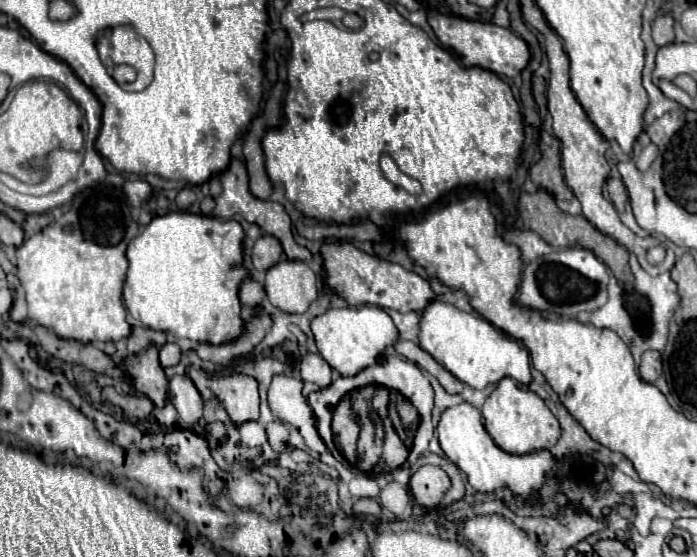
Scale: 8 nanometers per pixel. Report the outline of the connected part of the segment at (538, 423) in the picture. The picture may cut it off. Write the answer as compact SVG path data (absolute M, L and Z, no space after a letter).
M504 377L498 383L496 391L486 399L482 415L486 431L490 433L494 443L512 455L526 455L540 449L552 449L560 439L560 423L550 413L546 403L530 389L518 387L518 383L514 383L514 379L510 377Z

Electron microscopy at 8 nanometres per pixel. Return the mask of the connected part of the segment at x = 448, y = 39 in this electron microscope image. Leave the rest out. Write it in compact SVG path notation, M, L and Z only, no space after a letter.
M428 9L428 23L432 25L440 43L452 55L456 55L456 59L460 63L464 63L466 67L478 65L478 67L490 69L502 77L516 77L530 61L528 43L522 37L518 37L516 33L512 33L510 29L498 27L494 23L480 23L480 21L468 21L462 17L450 17L450 15L432 11L432 9Z

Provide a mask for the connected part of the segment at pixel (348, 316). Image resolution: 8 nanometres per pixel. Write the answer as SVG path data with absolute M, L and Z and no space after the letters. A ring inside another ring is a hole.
M372 305L364 307L344 307L344 309L328 309L324 315L312 321L312 333L316 339L318 353L328 361L328 365L340 375L356 375L358 371L378 363L382 359L388 345L394 345L400 337L392 317Z

